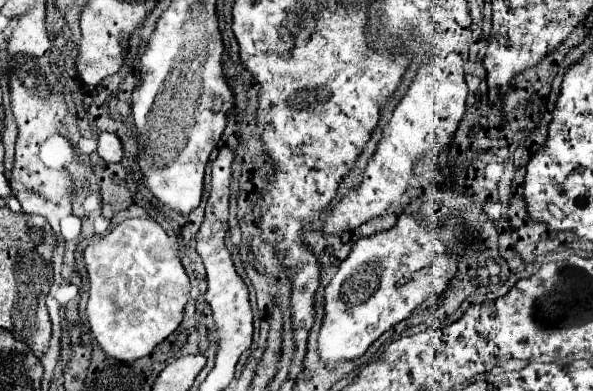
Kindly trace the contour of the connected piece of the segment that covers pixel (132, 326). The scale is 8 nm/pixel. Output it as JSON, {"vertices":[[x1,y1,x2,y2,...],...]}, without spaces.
{"vertices":[[126,219,84,249,90,279,88,325,108,357,134,361,148,355,182,321,190,279,166,231,154,219]]}

